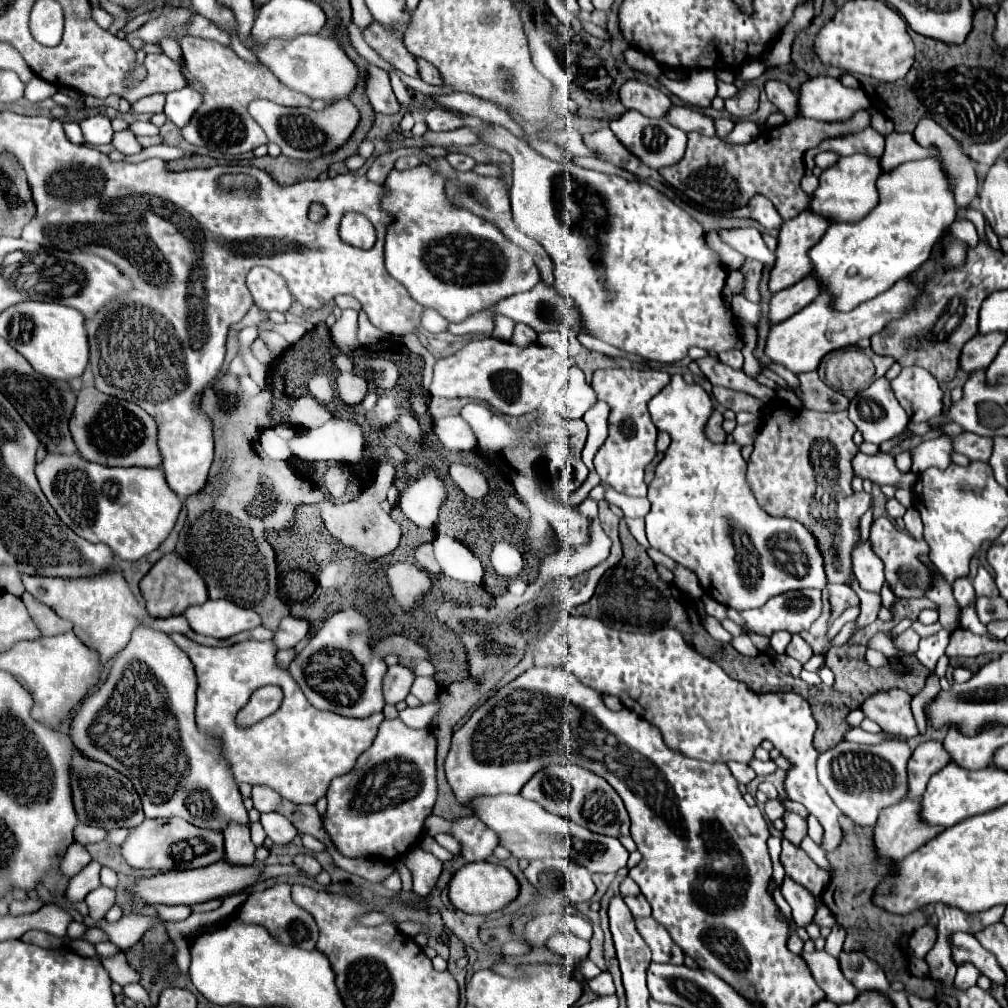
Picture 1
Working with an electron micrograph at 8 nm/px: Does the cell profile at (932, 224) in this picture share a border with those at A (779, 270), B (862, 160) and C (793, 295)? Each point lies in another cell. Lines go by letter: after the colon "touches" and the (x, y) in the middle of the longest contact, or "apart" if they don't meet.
A: touches (814, 245)
B: touches (870, 211)
C: touches (819, 281)

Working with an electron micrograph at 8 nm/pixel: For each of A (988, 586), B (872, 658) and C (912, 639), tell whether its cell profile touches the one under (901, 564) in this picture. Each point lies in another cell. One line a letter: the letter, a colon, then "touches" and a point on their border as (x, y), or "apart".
A: apart
B: apart
C: apart

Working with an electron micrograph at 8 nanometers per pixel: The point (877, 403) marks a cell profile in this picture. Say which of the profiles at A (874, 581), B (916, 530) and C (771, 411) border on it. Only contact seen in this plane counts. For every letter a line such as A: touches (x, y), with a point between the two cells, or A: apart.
A: apart
B: apart
C: touches (851, 420)

